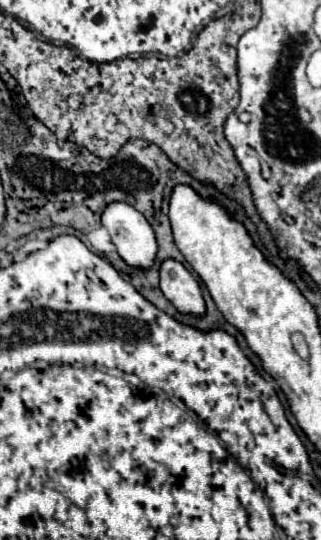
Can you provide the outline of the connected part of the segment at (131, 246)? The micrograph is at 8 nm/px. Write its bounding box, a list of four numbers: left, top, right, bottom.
[102,201,156,269]

